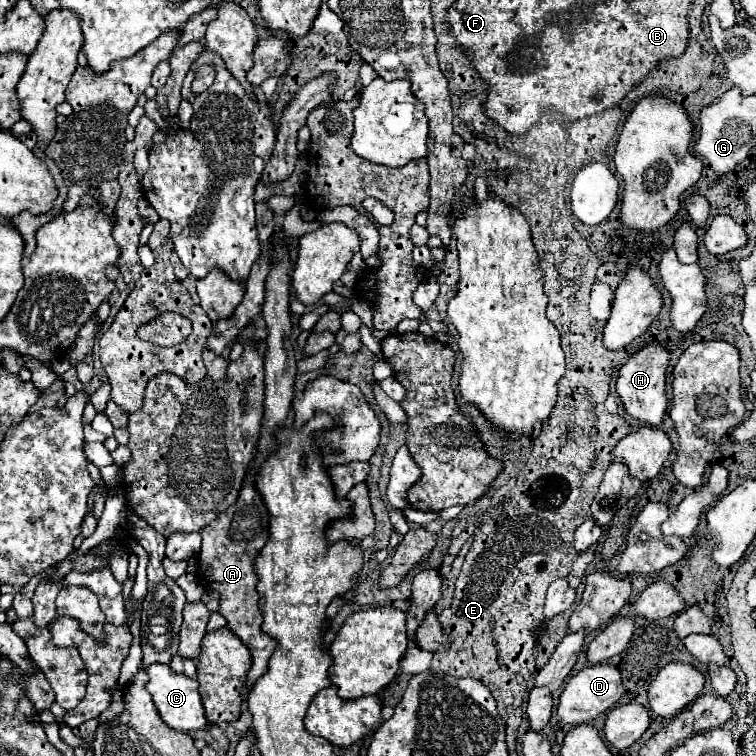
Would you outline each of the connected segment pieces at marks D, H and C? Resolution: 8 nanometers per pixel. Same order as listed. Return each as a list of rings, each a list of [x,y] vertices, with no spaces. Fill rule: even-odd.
[[[596,664],[596,666],[586,666],[582,668],[576,676],[572,676],[568,680],[568,684],[564,686],[562,694],[560,694],[560,704],[556,708],[558,720],[562,724],[568,726],[580,726],[580,724],[588,724],[592,722],[598,714],[606,712],[608,708],[612,708],[620,696],[624,694],[624,686],[622,686],[622,678],[620,672],[614,666],[608,664]]]
[[[650,344],[642,348],[640,352],[632,354],[628,362],[620,368],[620,376],[616,382],[616,394],[622,400],[624,412],[638,420],[644,426],[658,426],[662,422],[662,416],[666,412],[668,400],[666,400],[666,368],[668,368],[668,352],[660,344]]]
[[[152,664],[150,668],[146,668],[150,680],[146,684],[146,690],[152,696],[152,702],[160,714],[160,718],[174,730],[180,732],[190,732],[190,730],[200,730],[208,726],[208,720],[204,716],[204,706],[198,694],[198,680],[196,678],[188,678],[188,676],[180,676],[176,672],[170,670],[170,666],[166,664]]]

